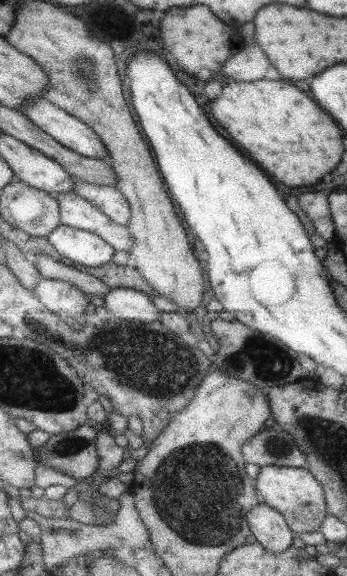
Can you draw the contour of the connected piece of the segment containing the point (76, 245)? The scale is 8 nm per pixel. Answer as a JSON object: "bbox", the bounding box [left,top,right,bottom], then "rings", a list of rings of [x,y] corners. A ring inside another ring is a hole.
{"bbox":[45,224,115,266],"rings":[[[59,224],[45,239],[57,253],[82,266],[100,266],[110,263],[115,250],[99,236],[87,230]]]}

